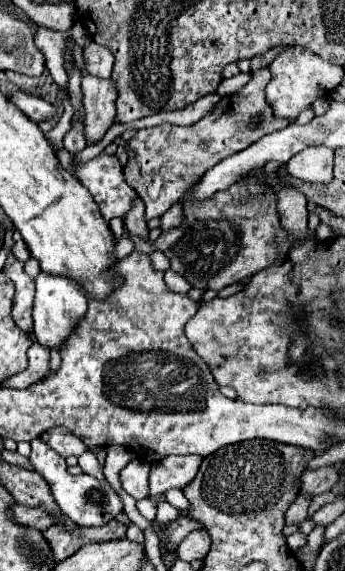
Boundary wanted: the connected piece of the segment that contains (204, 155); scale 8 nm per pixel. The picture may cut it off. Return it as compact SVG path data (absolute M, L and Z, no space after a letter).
M260 69L252 73L252 81L234 95L224 97L216 109L190 127L178 127L170 123L162 123L152 129L140 129L128 141L132 155L124 167L126 183L142 197L146 205L146 219L162 217L172 203L180 201L180 197L208 169L212 169L222 159L250 147L266 133L274 133L284 129L288 121L276 119L270 105L264 99L266 81L270 81L270 71Z

